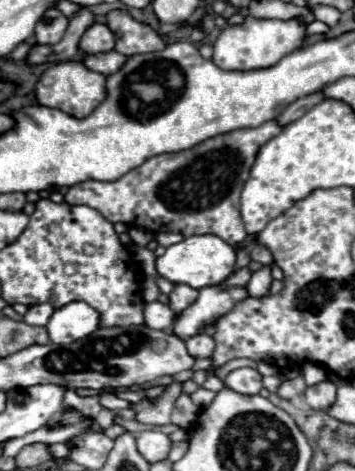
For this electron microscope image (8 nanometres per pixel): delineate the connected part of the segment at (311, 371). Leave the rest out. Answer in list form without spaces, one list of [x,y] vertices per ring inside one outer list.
[[[305,362],[303,364],[303,378],[305,382],[311,386],[311,384],[317,384],[317,382],[323,382],[323,380],[331,380],[333,374],[329,370],[325,370],[323,366],[319,364],[313,364],[313,362]]]

